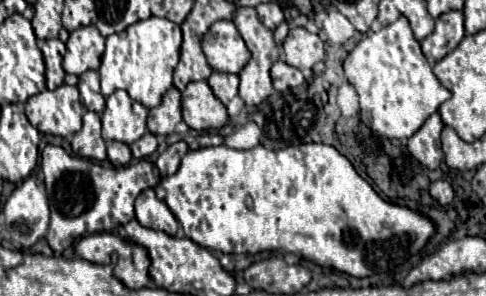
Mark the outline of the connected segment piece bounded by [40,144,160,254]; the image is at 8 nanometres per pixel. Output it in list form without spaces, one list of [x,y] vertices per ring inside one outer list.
[[[50,144],[40,152],[40,168],[50,202],[50,228],[46,240],[54,254],[60,254],[86,234],[120,230],[134,218],[136,196],[160,182],[158,168],[148,160],[136,160],[122,168],[104,168],[98,162],[70,156],[64,148]]]

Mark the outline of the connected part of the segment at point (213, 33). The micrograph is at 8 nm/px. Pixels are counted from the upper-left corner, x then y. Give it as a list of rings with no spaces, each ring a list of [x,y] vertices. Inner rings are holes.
[[[216,22],[202,38],[202,50],[214,72],[238,74],[250,60],[250,50],[246,48],[234,22]]]

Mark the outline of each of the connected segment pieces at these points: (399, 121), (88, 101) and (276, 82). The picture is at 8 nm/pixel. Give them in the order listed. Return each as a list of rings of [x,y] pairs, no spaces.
[[[398,18],[378,32],[366,34],[354,50],[348,52],[344,74],[360,96],[360,120],[386,138],[410,138],[410,134],[450,98],[450,92],[438,82],[426,62],[406,18]]]
[[[88,70],[80,76],[78,80],[78,90],[80,90],[80,102],[84,104],[86,110],[92,112],[102,112],[102,106],[106,106],[104,96],[100,94],[100,76],[94,70]]]
[[[278,60],[272,64],[270,68],[270,76],[272,76],[272,86],[278,92],[284,92],[288,88],[296,88],[300,84],[304,84],[304,76],[298,68],[288,66],[284,60]]]

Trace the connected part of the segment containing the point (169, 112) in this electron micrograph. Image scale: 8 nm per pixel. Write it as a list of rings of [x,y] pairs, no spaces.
[[[172,86],[162,96],[162,102],[156,108],[148,110],[148,132],[154,136],[168,136],[174,132],[174,126],[182,122],[182,106],[180,106],[180,92]]]

